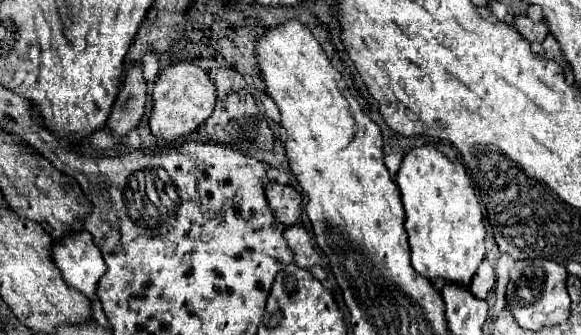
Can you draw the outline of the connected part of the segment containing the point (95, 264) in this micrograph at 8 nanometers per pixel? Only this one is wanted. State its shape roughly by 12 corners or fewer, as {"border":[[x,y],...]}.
{"border":[[92,235],[54,243],[64,281],[96,299],[106,265]]}

